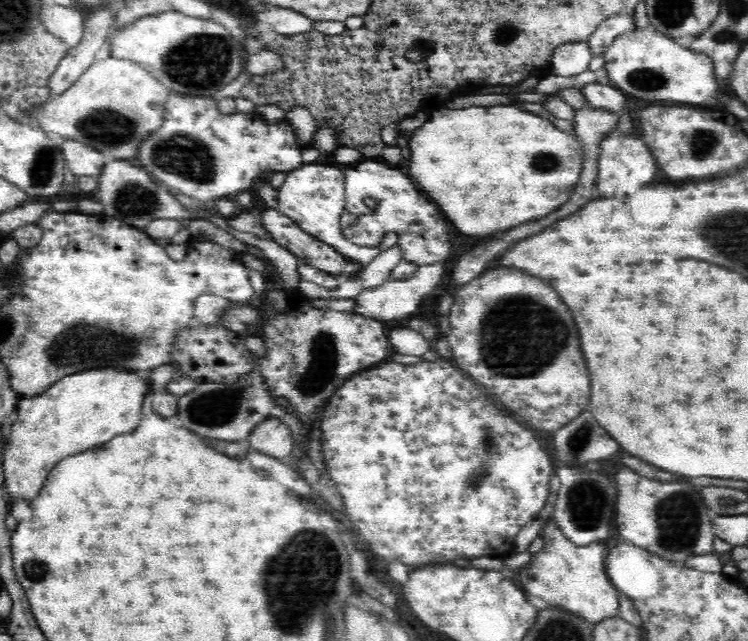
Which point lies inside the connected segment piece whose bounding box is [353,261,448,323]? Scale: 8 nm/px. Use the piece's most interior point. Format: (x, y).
(395, 299)

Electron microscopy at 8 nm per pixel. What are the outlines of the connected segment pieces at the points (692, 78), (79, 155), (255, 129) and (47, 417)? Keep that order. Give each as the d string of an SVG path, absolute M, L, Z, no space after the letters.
M635 28L621 33L603 55L610 84L630 96L650 102L672 100L714 106L714 98L718 94L714 62L707 53L686 50L682 46L686 46L686 43L650 28Z
M65 139L62 142L64 143L70 178L81 176L98 178L104 163L106 163L100 151L84 146L82 143L73 142L72 139Z
M170 92L164 105L163 127L156 131L156 140L147 140L144 152L140 152L137 164L144 167L155 181L163 186L190 196L198 202L245 191L262 173L286 173L296 170L302 162L305 148L296 139L294 127L288 120L278 124L268 124L255 111L252 113L222 114L213 97L188 96Z
M115 366L85 370L86 372L72 373L57 380L39 396L19 400L16 407L18 414L16 428L11 431L3 444L4 488L11 498L26 498L26 500L36 498L40 488L44 486L44 480L48 478L48 472L56 466L52 462L72 456L74 452L90 450L102 442L114 439L118 434L132 432L140 424L140 410L148 405L146 392L152 392L146 378L142 380L134 374L134 370Z

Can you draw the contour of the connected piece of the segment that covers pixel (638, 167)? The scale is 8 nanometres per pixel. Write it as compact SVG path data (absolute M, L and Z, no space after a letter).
M618 130L610 132L600 142L600 158L598 158L598 176L595 185L595 194L612 196L622 192L634 192L652 184L656 176L656 163L653 162L652 153L643 139L634 136L622 136Z

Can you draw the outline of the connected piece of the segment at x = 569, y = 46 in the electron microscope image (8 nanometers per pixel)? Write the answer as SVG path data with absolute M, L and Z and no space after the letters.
M587 41L561 44L551 54L548 70L556 76L576 76L588 70L592 57Z

